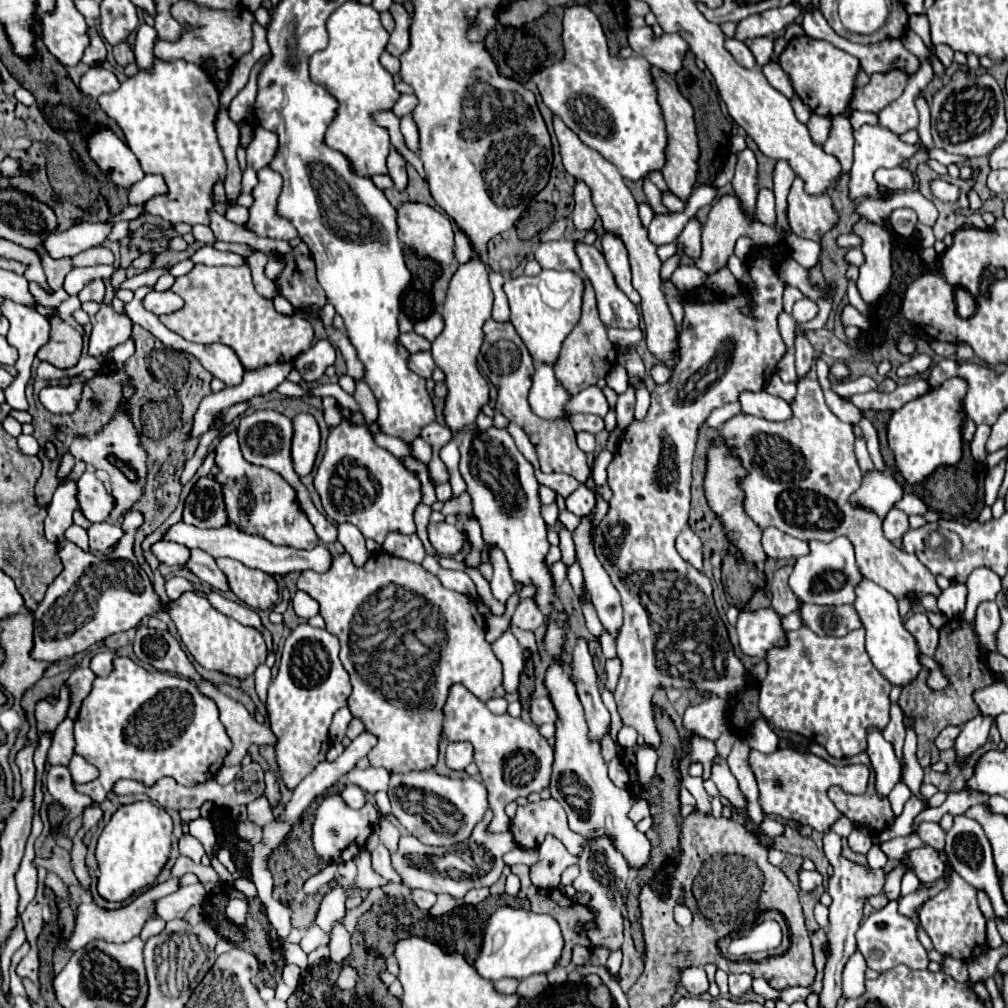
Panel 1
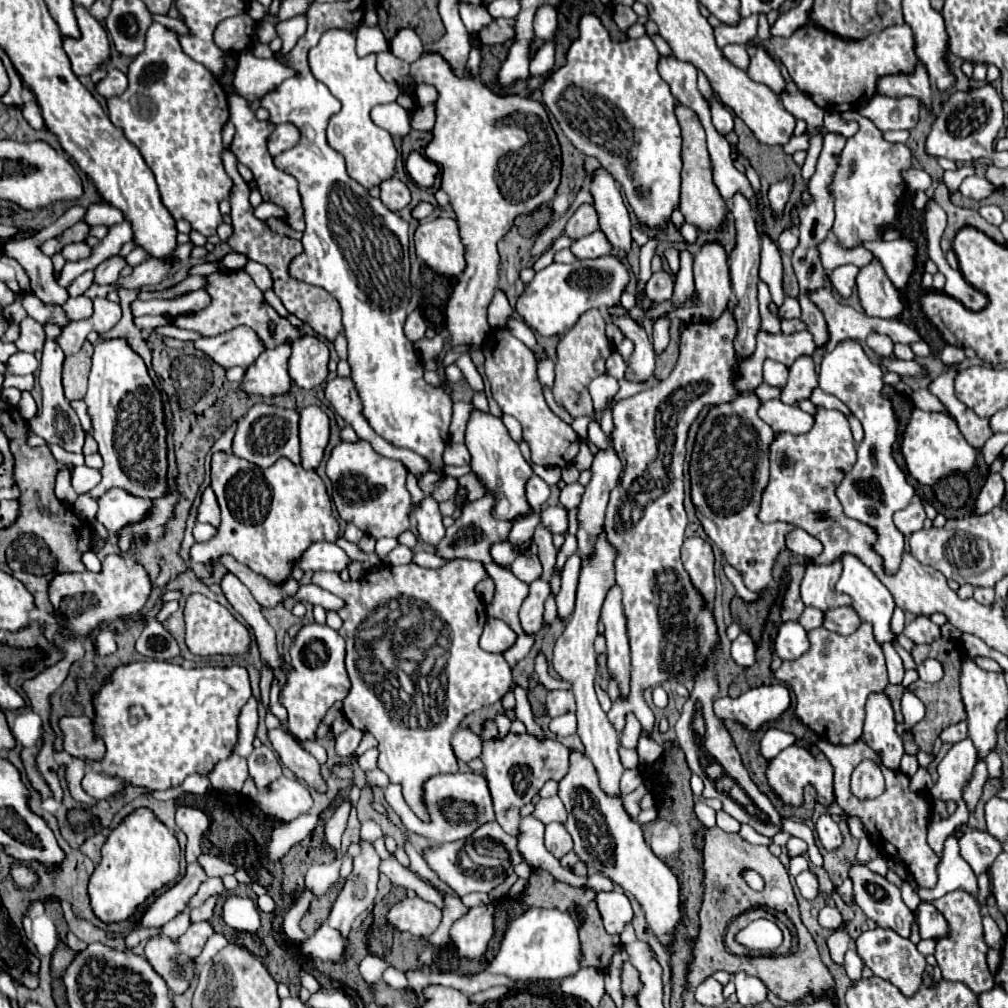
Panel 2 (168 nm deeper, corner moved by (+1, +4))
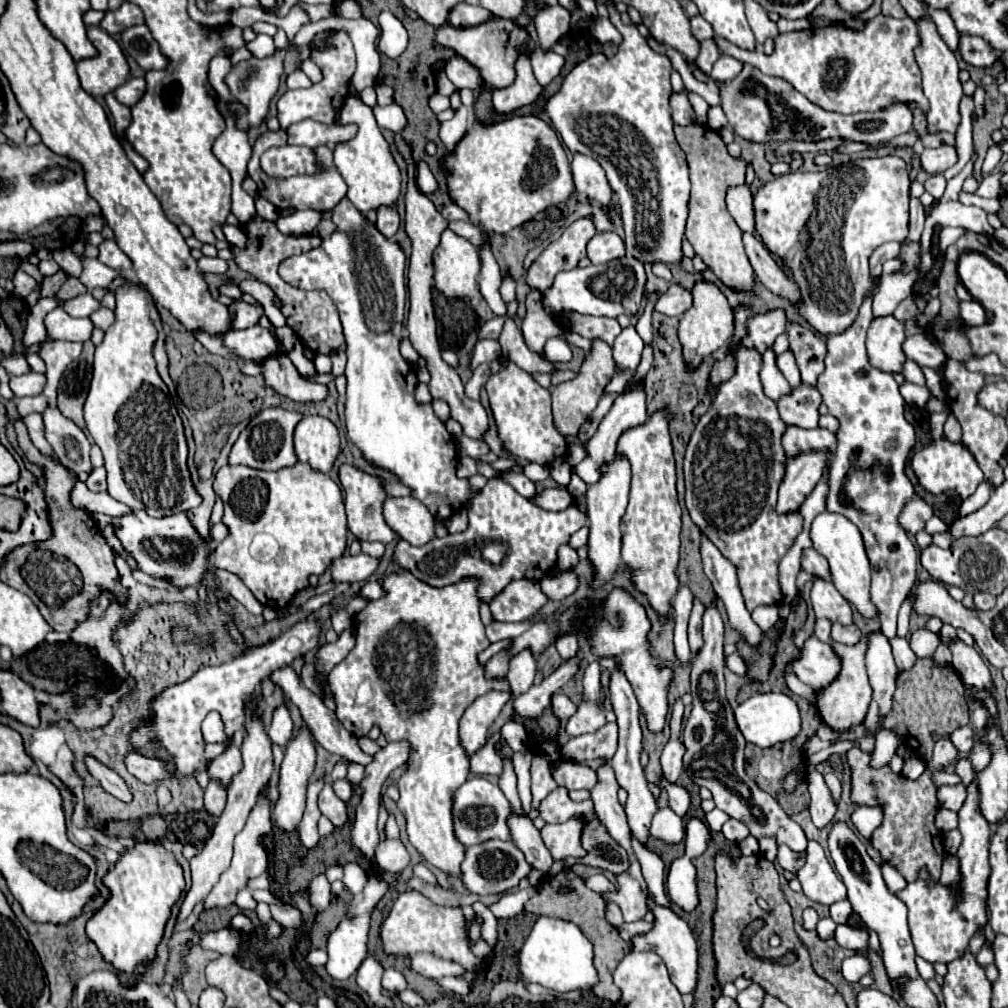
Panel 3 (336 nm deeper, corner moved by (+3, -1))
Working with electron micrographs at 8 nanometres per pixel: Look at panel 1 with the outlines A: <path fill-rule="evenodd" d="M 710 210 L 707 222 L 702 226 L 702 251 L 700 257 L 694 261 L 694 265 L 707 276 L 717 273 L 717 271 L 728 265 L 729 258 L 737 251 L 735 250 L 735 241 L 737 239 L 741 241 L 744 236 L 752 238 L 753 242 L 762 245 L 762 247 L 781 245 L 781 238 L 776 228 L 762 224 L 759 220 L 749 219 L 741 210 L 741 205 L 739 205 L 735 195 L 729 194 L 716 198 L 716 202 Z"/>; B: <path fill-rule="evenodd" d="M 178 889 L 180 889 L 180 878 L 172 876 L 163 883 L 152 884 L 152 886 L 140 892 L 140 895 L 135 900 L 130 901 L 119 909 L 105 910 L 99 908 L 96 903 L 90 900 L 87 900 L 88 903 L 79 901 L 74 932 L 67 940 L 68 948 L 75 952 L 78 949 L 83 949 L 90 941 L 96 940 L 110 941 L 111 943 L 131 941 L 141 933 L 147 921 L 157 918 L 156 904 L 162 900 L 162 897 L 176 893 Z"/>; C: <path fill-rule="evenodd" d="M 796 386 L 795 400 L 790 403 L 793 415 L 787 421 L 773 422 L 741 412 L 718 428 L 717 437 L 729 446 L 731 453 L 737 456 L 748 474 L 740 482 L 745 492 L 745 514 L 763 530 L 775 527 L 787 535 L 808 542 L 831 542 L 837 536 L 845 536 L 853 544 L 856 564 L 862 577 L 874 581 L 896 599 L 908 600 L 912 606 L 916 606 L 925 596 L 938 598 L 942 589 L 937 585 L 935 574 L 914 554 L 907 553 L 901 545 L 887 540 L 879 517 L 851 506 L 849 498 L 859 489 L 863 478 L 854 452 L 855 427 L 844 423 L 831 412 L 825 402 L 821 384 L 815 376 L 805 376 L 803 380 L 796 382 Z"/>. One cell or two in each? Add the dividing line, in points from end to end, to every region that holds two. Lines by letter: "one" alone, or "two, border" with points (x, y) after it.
A: one
B: one
C: one

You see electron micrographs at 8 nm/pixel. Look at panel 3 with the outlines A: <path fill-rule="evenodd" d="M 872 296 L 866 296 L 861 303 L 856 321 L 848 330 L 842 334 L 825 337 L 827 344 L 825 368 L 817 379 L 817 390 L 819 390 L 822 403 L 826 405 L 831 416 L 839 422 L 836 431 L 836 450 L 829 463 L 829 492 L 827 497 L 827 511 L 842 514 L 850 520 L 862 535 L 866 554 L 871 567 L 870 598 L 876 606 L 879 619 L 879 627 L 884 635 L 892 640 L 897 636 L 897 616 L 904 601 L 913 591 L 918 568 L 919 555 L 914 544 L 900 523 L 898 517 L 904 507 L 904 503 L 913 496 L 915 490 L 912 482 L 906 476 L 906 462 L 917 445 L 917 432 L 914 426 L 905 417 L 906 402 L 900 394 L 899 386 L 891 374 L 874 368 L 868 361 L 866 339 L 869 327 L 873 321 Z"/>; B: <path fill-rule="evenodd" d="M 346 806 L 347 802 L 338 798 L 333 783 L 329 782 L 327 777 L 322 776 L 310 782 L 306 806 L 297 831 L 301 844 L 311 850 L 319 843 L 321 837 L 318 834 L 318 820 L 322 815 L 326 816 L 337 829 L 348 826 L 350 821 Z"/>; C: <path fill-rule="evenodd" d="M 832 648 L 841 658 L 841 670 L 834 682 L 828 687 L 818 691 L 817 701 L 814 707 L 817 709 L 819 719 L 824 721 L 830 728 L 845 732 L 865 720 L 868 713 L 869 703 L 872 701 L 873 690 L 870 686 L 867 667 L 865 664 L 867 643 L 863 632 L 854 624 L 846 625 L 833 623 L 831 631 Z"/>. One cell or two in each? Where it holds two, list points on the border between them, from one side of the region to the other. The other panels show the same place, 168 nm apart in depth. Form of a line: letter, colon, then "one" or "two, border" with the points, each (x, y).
A: one
B: two, border (328, 780), (317, 798), (317, 805), (323, 814)
C: two, border (863, 636), (857, 643), (853, 644), (831, 641)

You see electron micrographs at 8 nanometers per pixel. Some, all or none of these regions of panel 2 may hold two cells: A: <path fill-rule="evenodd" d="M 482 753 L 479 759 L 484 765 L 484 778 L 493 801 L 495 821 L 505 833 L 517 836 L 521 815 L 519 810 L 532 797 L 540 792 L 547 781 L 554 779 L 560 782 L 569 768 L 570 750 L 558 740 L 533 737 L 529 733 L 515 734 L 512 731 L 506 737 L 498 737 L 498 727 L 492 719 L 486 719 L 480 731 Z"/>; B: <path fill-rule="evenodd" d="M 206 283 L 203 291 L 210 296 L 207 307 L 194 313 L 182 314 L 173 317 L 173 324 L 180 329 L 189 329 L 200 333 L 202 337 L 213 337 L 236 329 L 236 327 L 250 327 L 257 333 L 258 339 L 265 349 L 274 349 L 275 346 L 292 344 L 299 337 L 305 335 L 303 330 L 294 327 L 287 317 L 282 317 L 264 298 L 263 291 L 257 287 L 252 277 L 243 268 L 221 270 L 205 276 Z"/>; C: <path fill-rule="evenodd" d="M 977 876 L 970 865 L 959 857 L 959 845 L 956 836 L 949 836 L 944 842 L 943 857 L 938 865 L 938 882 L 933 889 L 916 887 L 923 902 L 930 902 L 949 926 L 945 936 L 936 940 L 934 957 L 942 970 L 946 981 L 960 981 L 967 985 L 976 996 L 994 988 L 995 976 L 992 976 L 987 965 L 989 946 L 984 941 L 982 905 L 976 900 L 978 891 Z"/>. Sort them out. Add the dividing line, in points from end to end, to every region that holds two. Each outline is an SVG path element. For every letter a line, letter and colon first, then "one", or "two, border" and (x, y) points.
A: one
B: one
C: two, border (975, 896), (962, 888), (958, 888), (928, 901)

